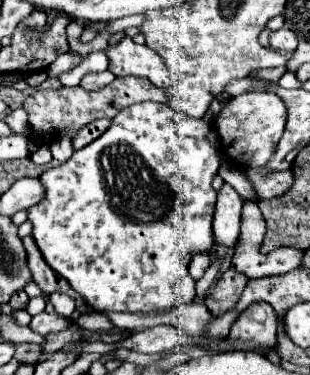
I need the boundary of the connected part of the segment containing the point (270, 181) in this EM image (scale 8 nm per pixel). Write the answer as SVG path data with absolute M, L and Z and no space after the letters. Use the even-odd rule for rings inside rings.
M257 168L257 170L245 170L245 174L253 182L257 196L263 200L283 196L293 186L293 170L269 174L265 168Z

